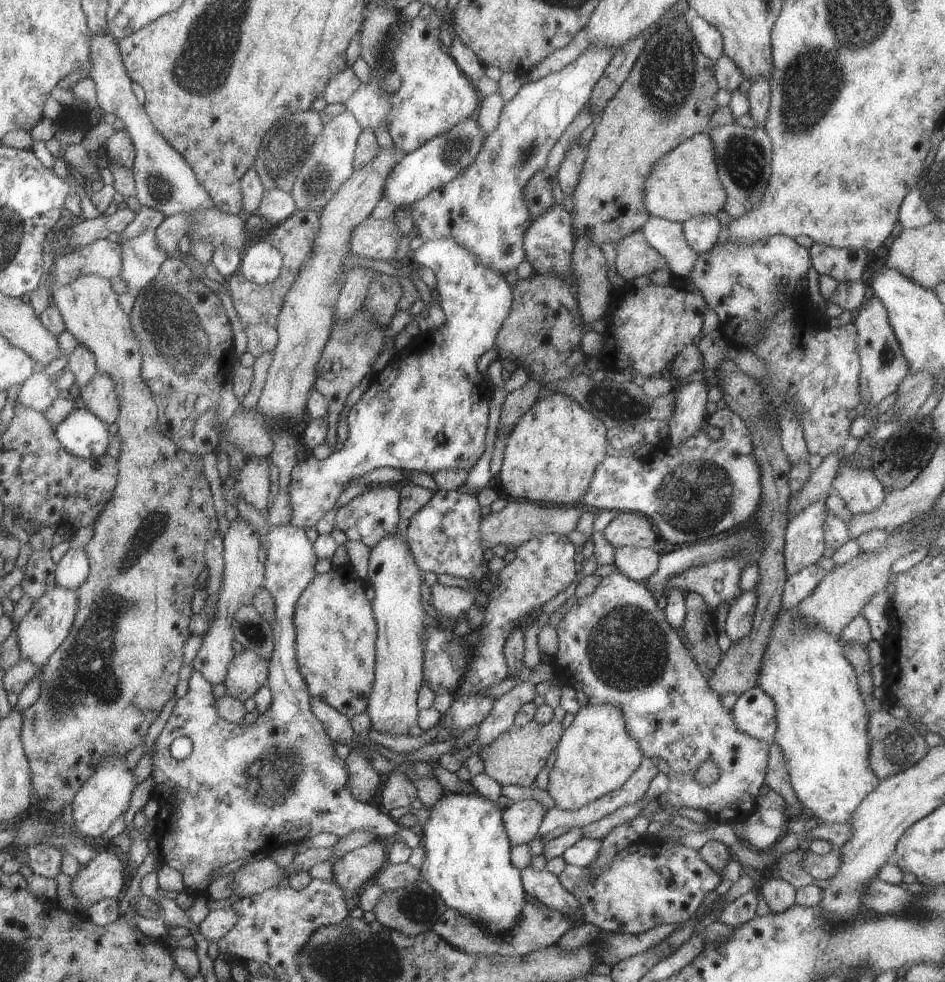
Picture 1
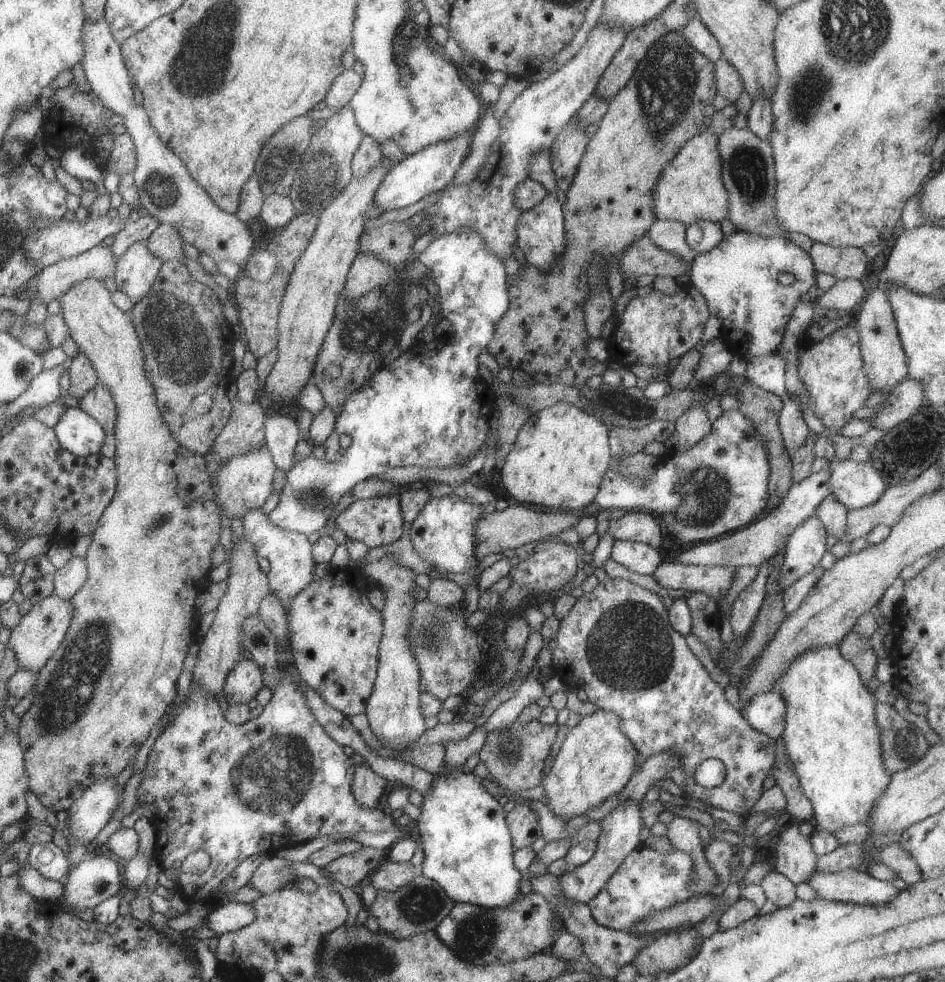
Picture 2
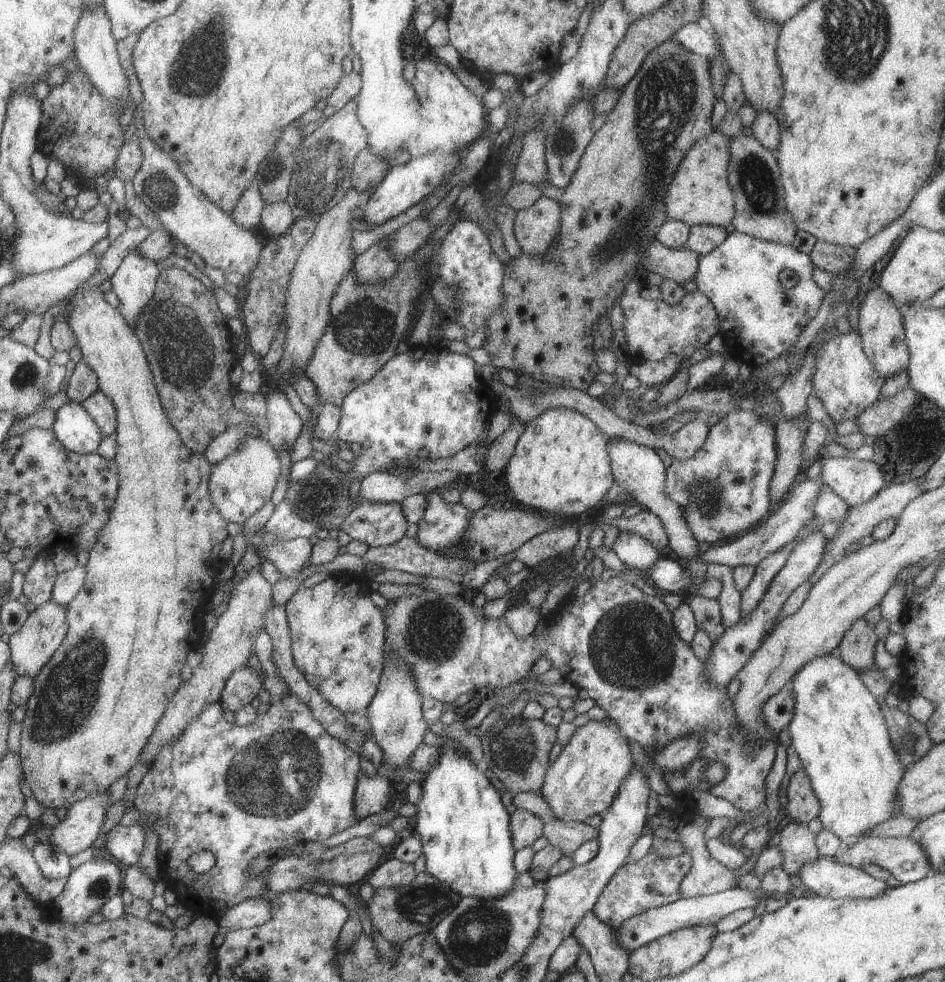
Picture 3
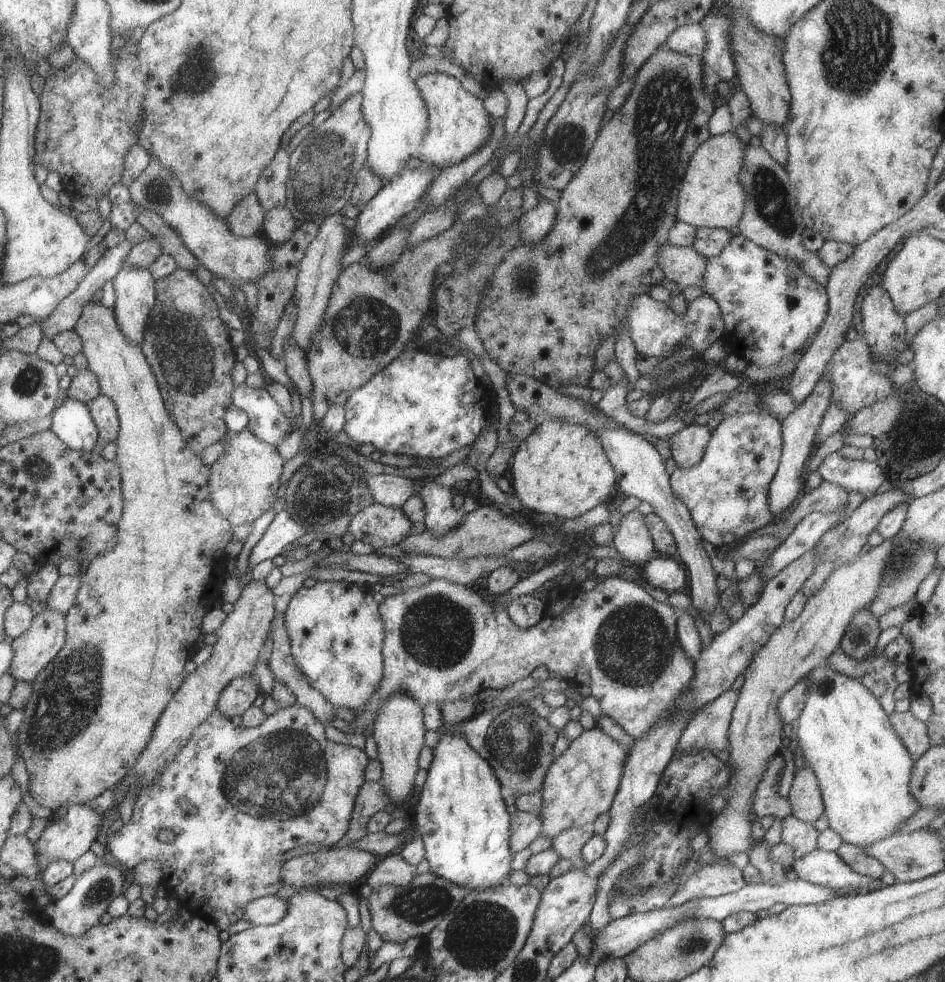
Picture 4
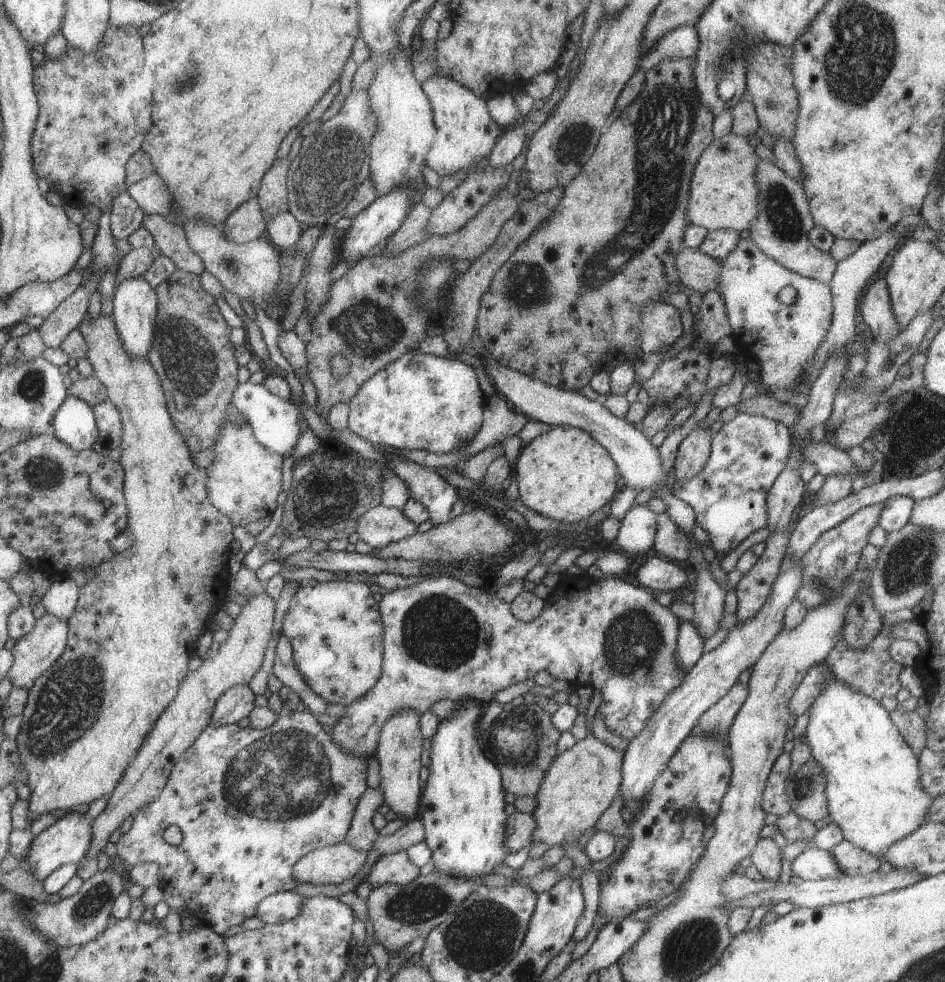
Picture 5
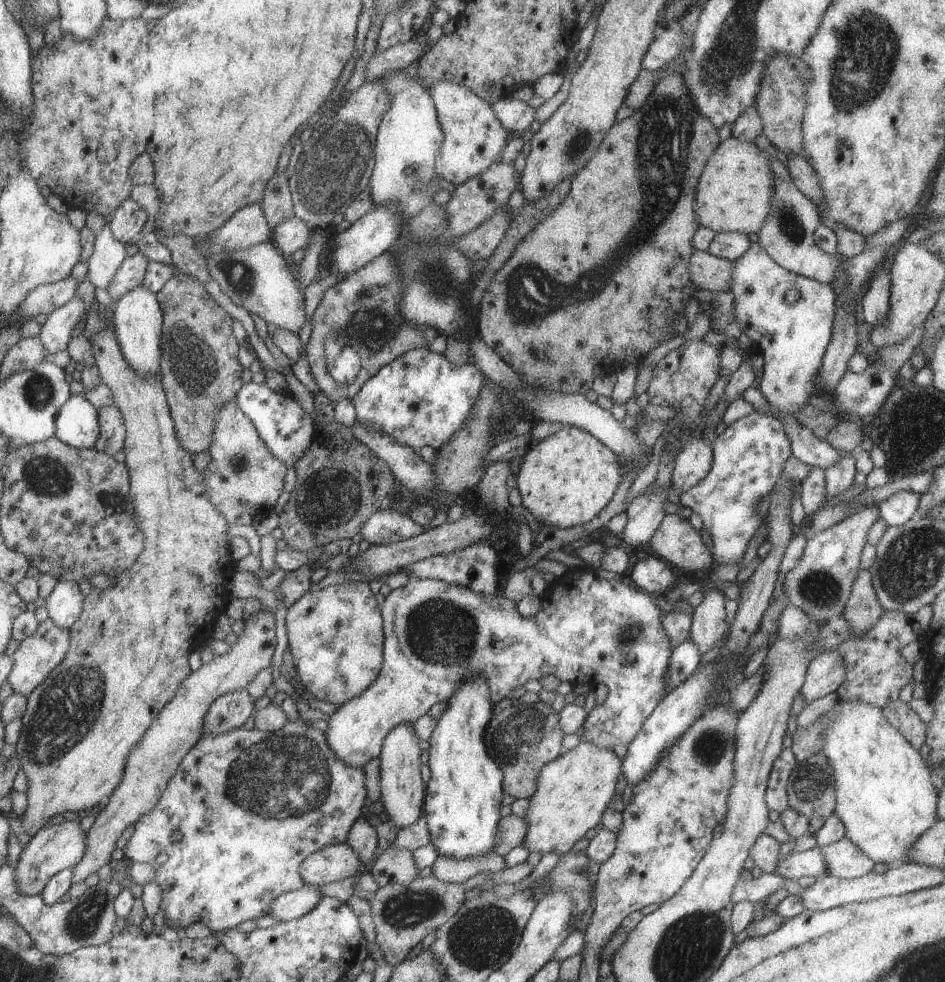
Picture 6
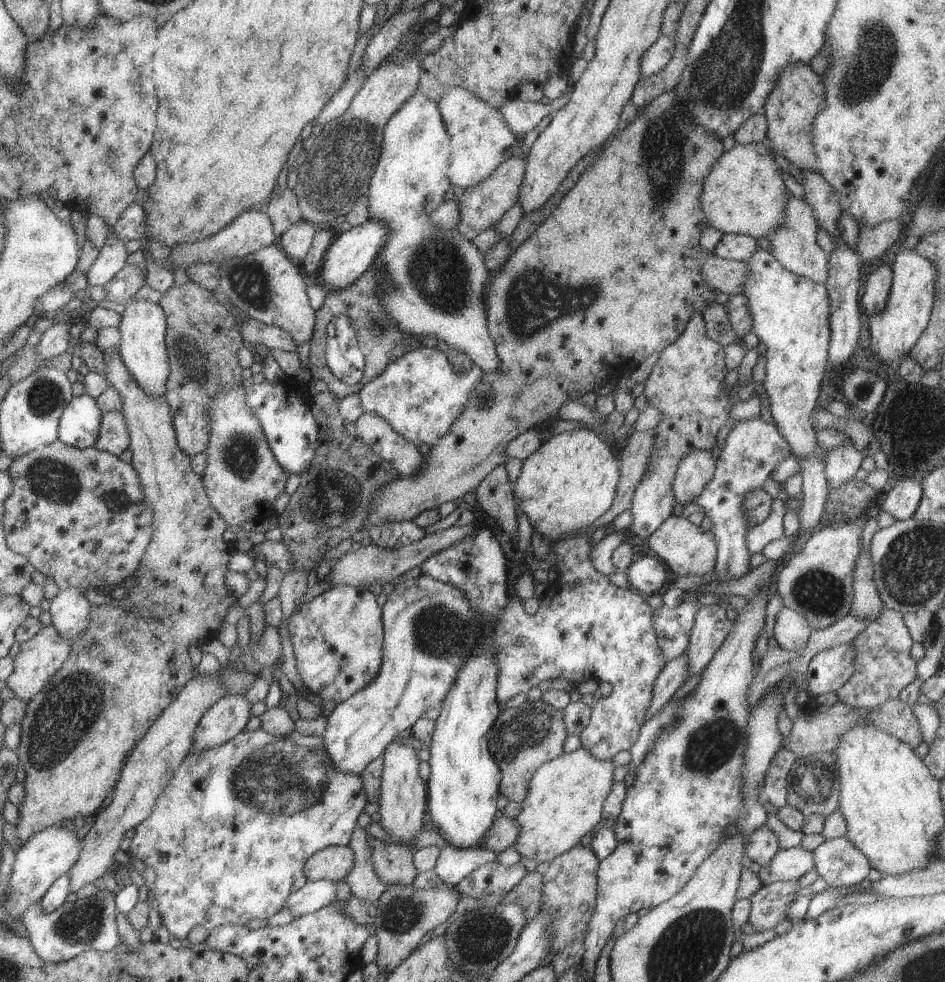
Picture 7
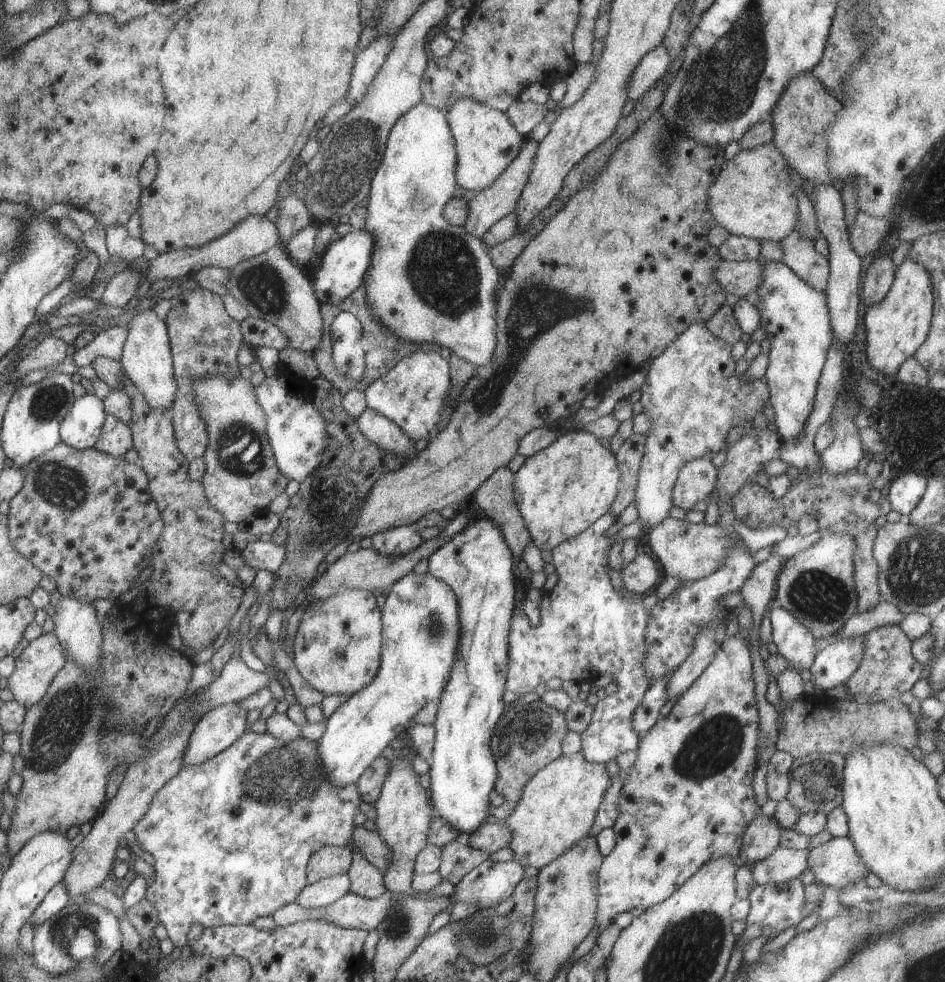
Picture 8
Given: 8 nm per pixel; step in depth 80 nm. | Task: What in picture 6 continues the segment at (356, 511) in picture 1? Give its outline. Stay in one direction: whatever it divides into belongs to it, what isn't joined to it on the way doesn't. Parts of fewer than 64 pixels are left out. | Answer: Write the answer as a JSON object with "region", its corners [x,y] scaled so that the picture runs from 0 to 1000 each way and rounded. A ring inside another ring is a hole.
{"region":[[[411,515],[398,520],[381,539],[385,549],[393,555],[412,555],[424,550],[440,548],[450,541],[432,523]]]}

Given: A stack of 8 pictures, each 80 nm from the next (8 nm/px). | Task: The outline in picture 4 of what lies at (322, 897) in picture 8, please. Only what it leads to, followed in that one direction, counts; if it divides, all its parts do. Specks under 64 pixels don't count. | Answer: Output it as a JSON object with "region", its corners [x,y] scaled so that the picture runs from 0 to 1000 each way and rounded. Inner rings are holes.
{"region":[[[288,911],[267,916],[266,922],[258,927],[256,937],[265,939],[267,943],[290,942],[303,934],[303,929],[305,919]]]}

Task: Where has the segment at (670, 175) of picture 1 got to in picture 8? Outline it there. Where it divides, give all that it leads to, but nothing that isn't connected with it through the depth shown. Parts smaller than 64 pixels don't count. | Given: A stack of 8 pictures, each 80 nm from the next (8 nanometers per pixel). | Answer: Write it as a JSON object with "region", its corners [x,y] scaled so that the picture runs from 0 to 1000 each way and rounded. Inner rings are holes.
{"region":[[[817,146],[796,150],[794,154],[784,152],[780,158],[767,164],[749,195],[749,210],[759,228],[765,230],[774,239],[799,242],[803,245],[829,245],[843,231],[847,219],[840,197],[843,191],[838,187],[834,169],[831,159]]]}

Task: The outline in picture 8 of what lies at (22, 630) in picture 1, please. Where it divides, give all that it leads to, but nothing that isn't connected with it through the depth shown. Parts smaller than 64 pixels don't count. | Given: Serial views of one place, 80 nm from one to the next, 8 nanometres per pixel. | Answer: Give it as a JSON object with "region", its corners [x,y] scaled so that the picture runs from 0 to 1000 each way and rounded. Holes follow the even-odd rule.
{"region":[[[47,645],[42,650],[32,653],[28,661],[17,671],[16,683],[8,690],[7,700],[13,704],[15,713],[18,713],[29,722],[40,717],[49,707],[55,691],[68,680],[71,673],[70,662],[57,645]]]}

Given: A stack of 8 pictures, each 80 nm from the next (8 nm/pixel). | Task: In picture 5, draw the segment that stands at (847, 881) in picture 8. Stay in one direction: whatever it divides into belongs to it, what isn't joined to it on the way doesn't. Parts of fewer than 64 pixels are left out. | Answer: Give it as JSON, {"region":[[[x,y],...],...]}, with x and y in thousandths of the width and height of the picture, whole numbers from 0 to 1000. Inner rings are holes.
{"region":[[[892,855],[877,868],[883,872],[883,876],[889,882],[889,886],[895,888],[896,893],[925,890],[932,881],[931,876],[927,872],[919,870],[912,864],[907,864],[898,856]]]}

